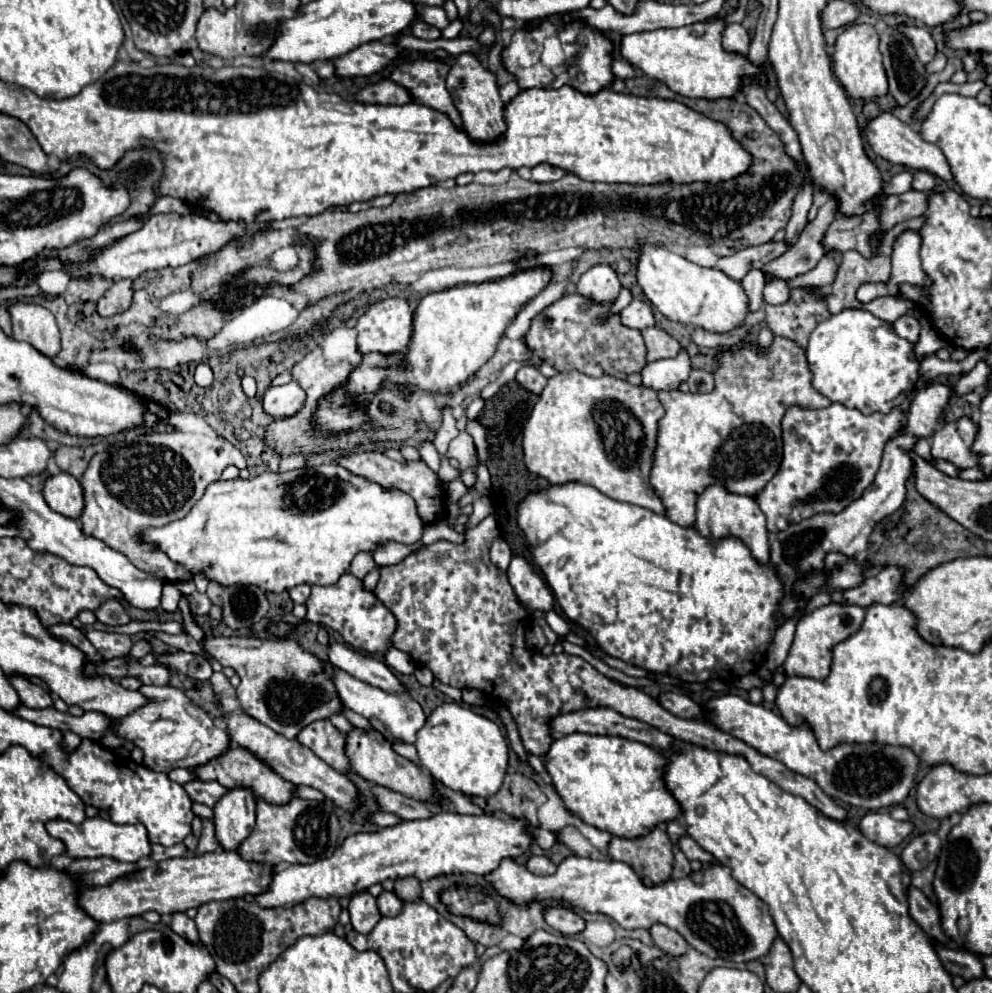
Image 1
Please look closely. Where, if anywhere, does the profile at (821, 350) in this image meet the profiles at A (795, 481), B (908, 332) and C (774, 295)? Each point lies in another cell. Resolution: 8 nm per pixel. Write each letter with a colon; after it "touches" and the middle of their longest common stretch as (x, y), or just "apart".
A: touches (870, 413)
B: touches (901, 336)
C: apart

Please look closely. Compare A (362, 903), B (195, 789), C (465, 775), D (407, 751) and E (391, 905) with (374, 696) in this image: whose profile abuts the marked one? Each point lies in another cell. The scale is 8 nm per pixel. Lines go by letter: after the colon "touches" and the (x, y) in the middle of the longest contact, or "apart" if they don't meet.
A: apart
B: apart
C: touches (419, 730)
D: touches (402, 742)
E: apart

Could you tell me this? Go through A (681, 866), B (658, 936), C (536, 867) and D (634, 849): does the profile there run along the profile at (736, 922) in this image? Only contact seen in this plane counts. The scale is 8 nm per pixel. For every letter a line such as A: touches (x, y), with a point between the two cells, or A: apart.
A: touches (681, 877)
B: touches (673, 929)
C: touches (536, 873)
D: touches (637, 872)

